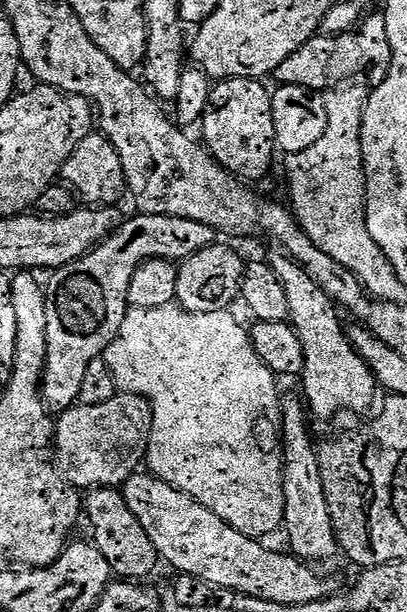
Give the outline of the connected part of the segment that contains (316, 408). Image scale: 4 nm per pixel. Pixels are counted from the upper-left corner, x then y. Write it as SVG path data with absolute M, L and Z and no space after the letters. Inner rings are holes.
M289 256L281 257L273 259L272 265L280 284L284 284L284 292L288 292L289 321L298 331L299 339L302 342L303 368L300 381L302 381L303 391L301 390L301 393L304 395L304 402L309 413L313 417L315 414L318 418L330 418L337 410L368 409L374 402L374 393L379 393L380 387L366 361L354 351L352 344L346 339L344 322L338 319L339 307L325 294L324 288L308 274L301 263L294 261Z

